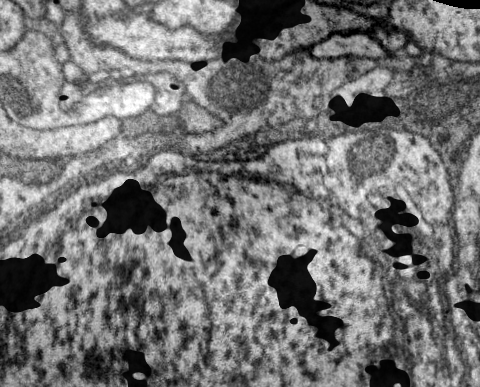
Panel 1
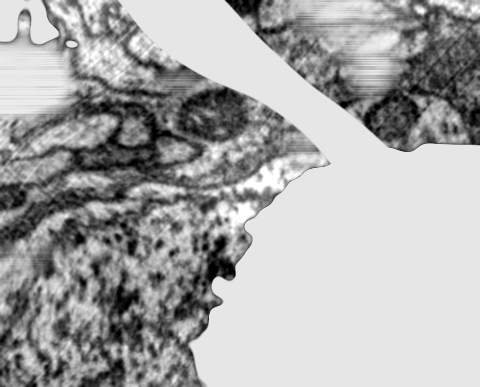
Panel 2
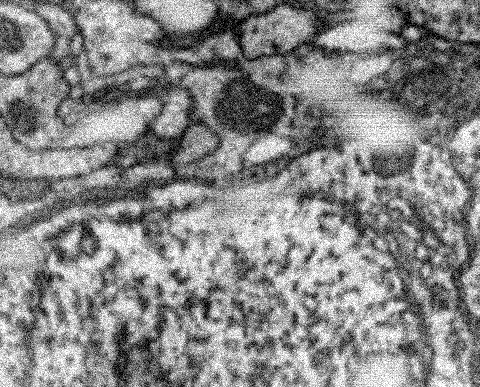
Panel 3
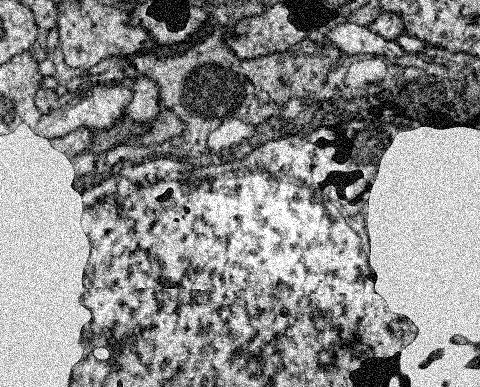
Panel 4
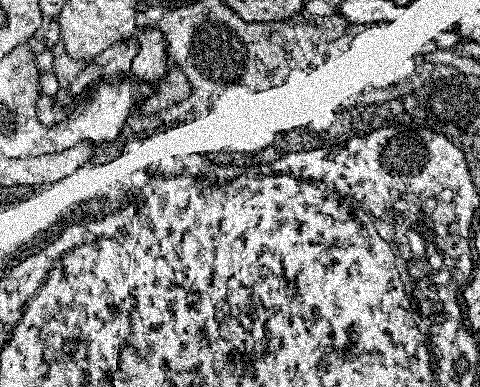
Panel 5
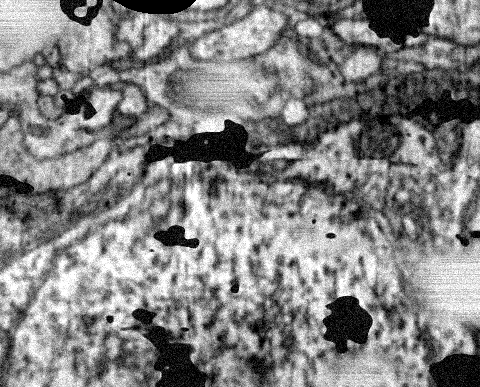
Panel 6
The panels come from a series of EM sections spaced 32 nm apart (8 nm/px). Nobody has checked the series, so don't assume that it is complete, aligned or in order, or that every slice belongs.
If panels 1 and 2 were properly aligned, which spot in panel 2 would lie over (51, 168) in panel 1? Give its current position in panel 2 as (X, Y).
(13, 195)

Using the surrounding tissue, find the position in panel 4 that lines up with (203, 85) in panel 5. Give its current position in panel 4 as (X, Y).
(193, 123)

